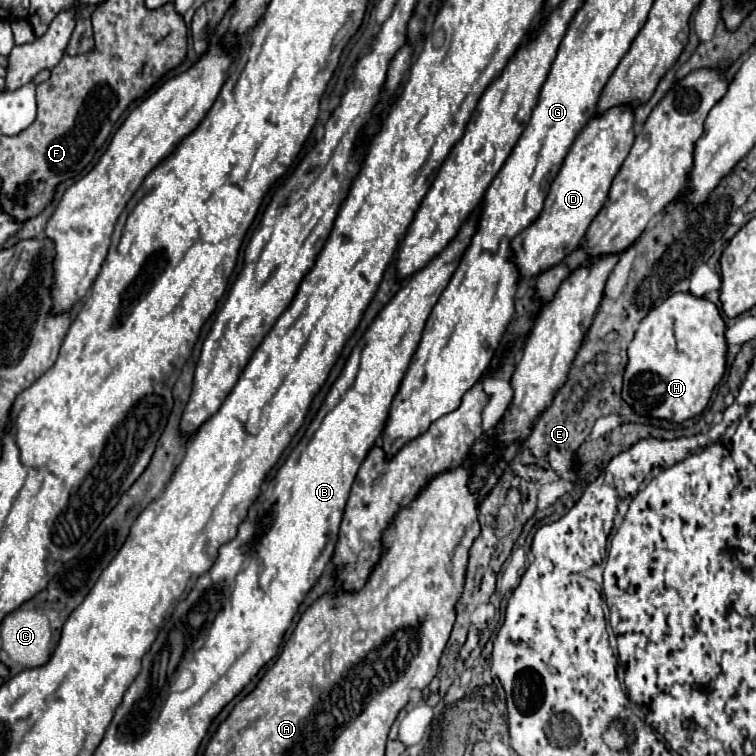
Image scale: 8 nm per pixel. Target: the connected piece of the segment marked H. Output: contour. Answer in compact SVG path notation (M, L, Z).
M675 293L655 307L629 345L623 401L643 417L685 421L699 415L727 371L725 321L715 303L691 293Z

